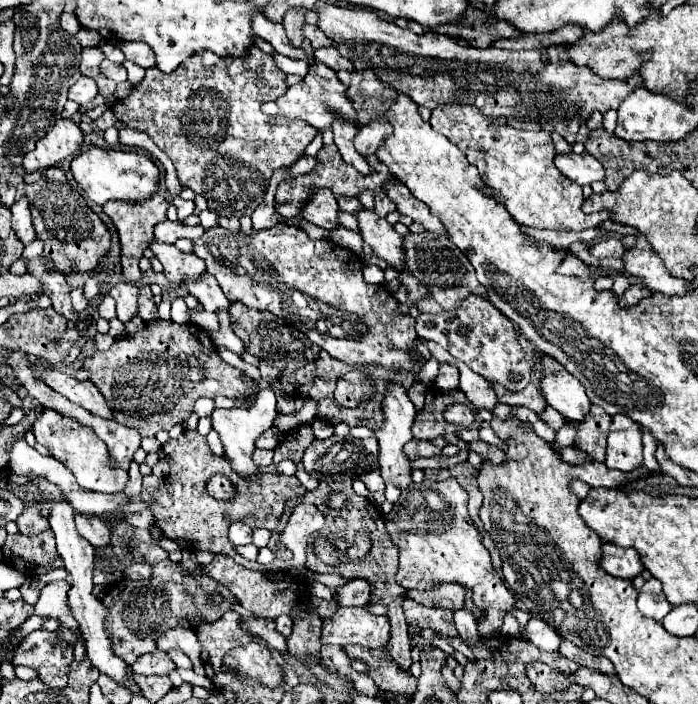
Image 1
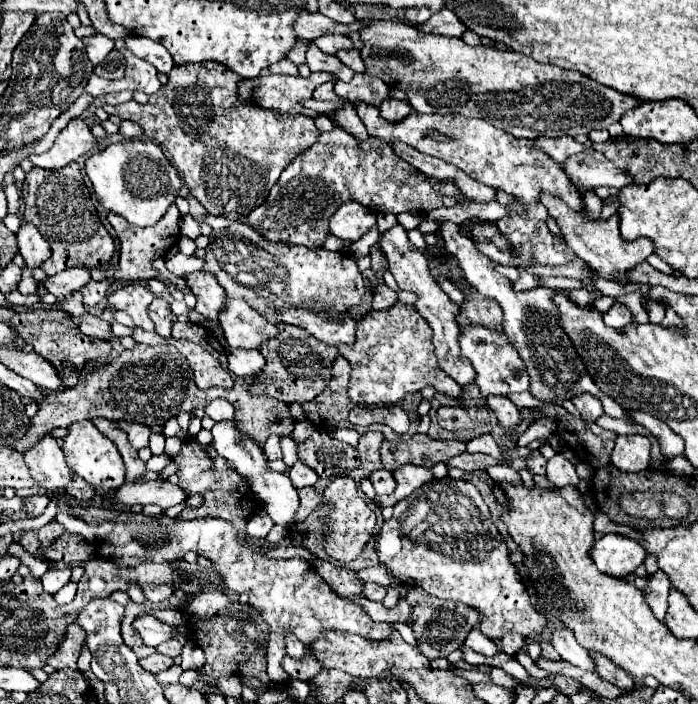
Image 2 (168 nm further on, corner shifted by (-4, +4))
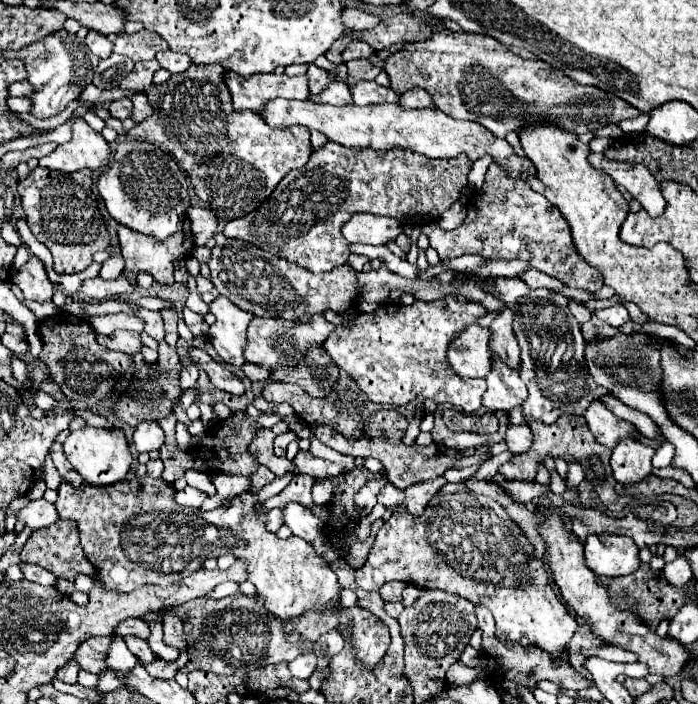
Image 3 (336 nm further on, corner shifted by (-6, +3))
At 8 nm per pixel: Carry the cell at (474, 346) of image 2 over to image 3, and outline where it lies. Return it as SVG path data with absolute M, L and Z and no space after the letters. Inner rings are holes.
M497 354L491 356L493 370L485 376L487 392L483 394L483 406L493 410L505 410L519 406L527 398L527 386L511 366L507 366Z

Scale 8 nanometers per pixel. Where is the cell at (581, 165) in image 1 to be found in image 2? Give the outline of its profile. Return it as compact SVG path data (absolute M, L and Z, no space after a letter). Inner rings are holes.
M585 149L577 155L571 155L565 161L565 173L569 179L573 179L575 185L581 185L585 189L595 189L595 187L617 187L623 189L633 179L617 169L611 161L607 161L599 151L595 149Z

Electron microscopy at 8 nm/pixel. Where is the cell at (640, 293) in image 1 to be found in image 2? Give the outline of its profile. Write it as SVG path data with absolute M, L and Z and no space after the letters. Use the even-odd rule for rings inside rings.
M613 303L613 307L607 313L603 313L603 321L613 329L623 329L631 323L631 311L621 303Z

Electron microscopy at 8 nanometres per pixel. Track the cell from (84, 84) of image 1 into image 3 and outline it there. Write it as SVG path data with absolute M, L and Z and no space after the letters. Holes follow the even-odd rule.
M149 60L149 62L137 62L133 72L121 80L121 88L123 90L131 90L131 92L147 92L153 86L153 74L159 70L159 62L157 60Z

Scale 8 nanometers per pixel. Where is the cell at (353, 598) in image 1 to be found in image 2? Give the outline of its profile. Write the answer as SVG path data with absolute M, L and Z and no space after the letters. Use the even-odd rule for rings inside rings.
M365 583L363 589L365 589L365 597L371 601L383 601L383 597L387 595L387 589L377 583Z

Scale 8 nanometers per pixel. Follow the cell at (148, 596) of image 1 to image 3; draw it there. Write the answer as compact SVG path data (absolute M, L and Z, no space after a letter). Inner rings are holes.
M125 636L125 642L127 642L127 648L139 658L141 664L147 664L147 662L153 662L155 660L155 654L151 652L149 644L141 638L135 638L135 636Z

